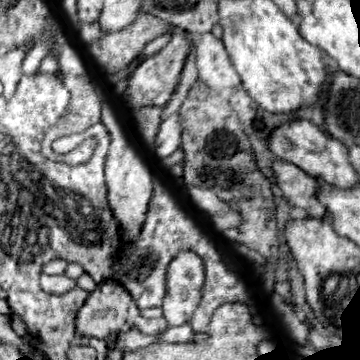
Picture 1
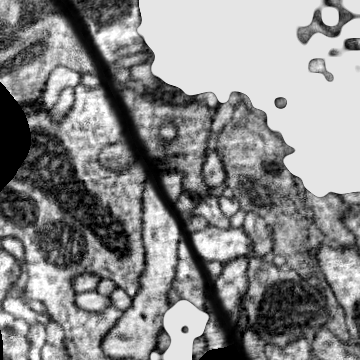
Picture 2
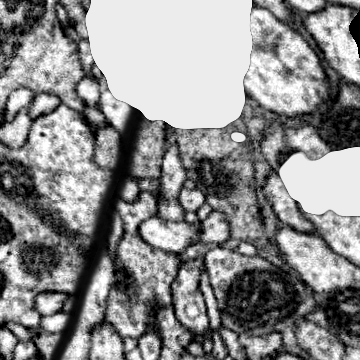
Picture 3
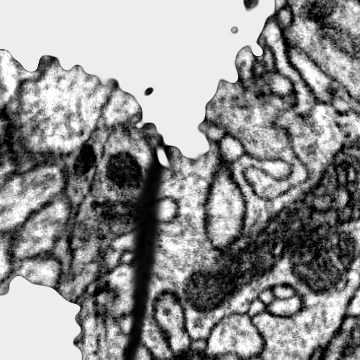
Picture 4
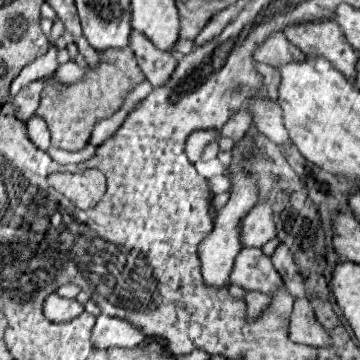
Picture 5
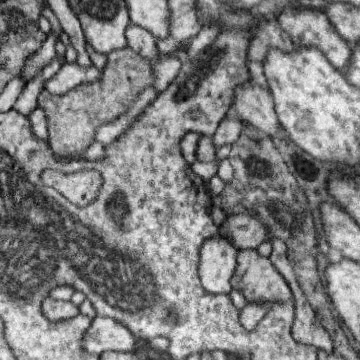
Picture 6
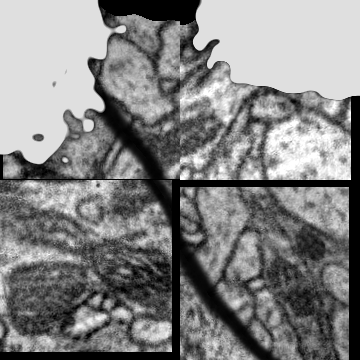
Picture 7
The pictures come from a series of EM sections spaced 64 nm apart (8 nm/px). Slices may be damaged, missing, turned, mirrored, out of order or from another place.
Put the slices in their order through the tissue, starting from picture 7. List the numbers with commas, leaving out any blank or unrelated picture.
7, 5, 6, 4, 1, 2, 3

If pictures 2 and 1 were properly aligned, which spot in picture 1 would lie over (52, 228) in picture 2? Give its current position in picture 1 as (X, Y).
(8, 217)

